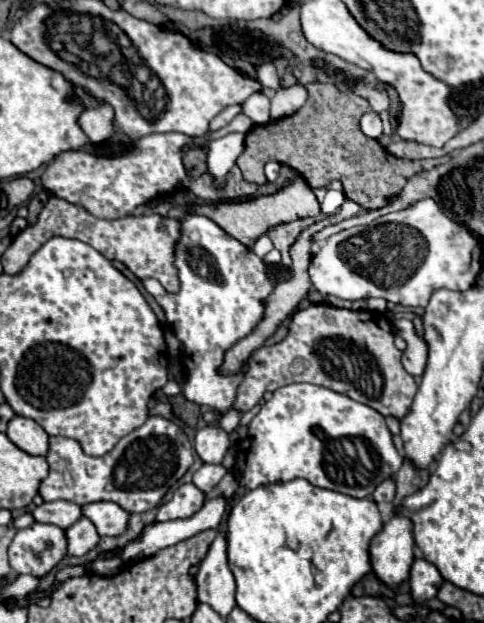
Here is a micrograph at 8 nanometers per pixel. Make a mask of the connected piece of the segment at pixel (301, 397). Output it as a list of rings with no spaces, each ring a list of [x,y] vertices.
[[[291,384],[273,392],[273,398],[263,404],[259,414],[249,424],[247,438],[237,448],[237,468],[241,486],[255,490],[263,484],[289,482],[305,478],[313,486],[335,490],[353,498],[369,498],[377,484],[391,478],[403,464],[403,456],[395,450],[385,418],[373,408],[315,384]]]

